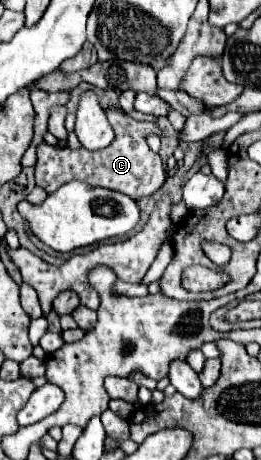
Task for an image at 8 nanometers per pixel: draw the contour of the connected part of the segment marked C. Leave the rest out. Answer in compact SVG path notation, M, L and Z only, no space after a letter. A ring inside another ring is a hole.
M111 106L104 112L115 131L115 140L111 142L111 146L97 152L91 152L85 148L71 150L71 148L59 148L59 146L49 146L49 144L41 144L37 148L35 180L37 180L37 186L41 186L47 194L53 194L59 186L71 180L81 180L91 186L111 188L111 190L131 196L133 200L139 200L141 196L149 196L163 186L165 170L163 170L161 156L153 152L145 142L147 134L151 132L161 134L159 128L153 126L151 122L137 122L135 118L125 114L119 106Z

